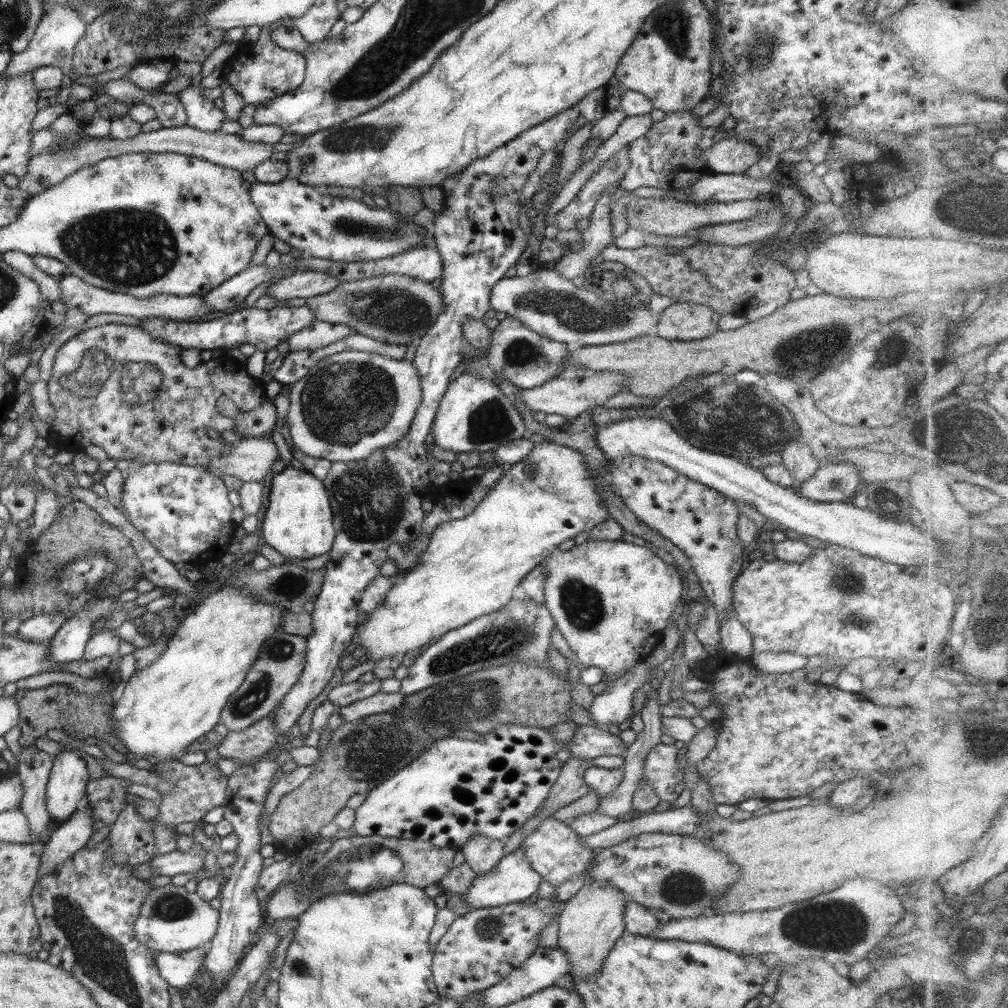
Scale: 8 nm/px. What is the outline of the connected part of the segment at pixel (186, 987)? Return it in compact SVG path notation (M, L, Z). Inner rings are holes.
M209 944L187 950L183 953L170 954L159 952L154 954L154 964L157 974L167 982L168 986L180 991L190 992L200 966L203 966L204 955Z

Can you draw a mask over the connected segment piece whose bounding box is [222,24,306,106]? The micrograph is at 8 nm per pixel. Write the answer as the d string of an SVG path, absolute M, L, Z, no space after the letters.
M270 24L260 27L257 41L253 44L240 42L234 55L223 67L222 80L227 80L229 87L239 93L247 106L263 104L269 99L285 95L303 82L305 58L303 54L285 50L273 44L270 34L276 28L276 25Z

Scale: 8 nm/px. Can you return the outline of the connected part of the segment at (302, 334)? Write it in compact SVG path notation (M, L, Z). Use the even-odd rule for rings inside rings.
M316 321L294 333L286 342L289 345L289 352L317 351L348 336L350 332L351 330L342 324Z

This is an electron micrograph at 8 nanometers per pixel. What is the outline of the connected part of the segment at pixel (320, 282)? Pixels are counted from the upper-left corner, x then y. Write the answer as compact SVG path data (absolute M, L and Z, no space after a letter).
M297 269L288 276L281 277L277 282L265 289L263 294L272 296L273 301L291 301L299 298L309 298L333 290L343 280L325 271L313 269Z

